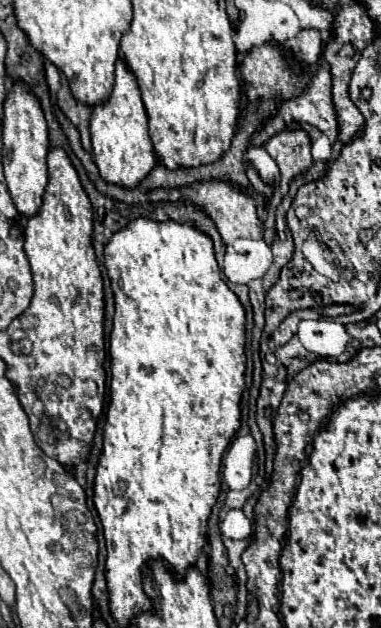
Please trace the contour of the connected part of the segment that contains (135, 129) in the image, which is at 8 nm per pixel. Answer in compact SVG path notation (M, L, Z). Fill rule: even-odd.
M122 55L116 61L116 81L110 97L92 107L90 135L92 135L94 163L98 165L102 179L108 183L116 183L132 189L156 165L156 153L148 135L148 119L140 97L140 89L134 73L126 67Z

